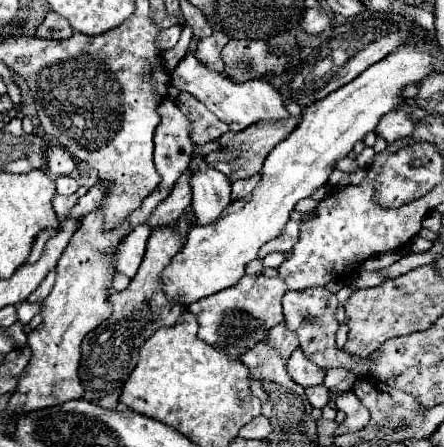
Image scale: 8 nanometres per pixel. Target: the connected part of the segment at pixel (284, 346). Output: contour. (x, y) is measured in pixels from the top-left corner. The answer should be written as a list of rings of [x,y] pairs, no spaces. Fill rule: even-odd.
[[[281,322],[279,326],[273,326],[271,330],[269,330],[269,340],[271,340],[271,346],[273,348],[277,348],[279,352],[281,352],[281,356],[283,358],[289,358],[291,356],[291,352],[299,346],[299,342],[297,342],[297,338],[295,338],[295,334],[291,334],[291,330],[287,330],[287,326],[285,326],[285,322]]]

